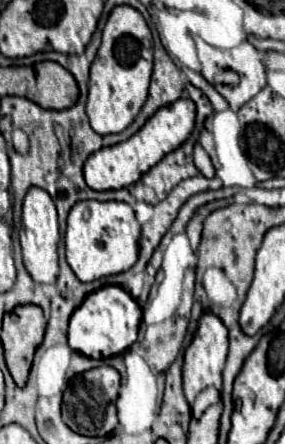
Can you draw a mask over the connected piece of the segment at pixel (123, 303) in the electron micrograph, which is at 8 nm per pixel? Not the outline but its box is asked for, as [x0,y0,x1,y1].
[68,285,142,359]

